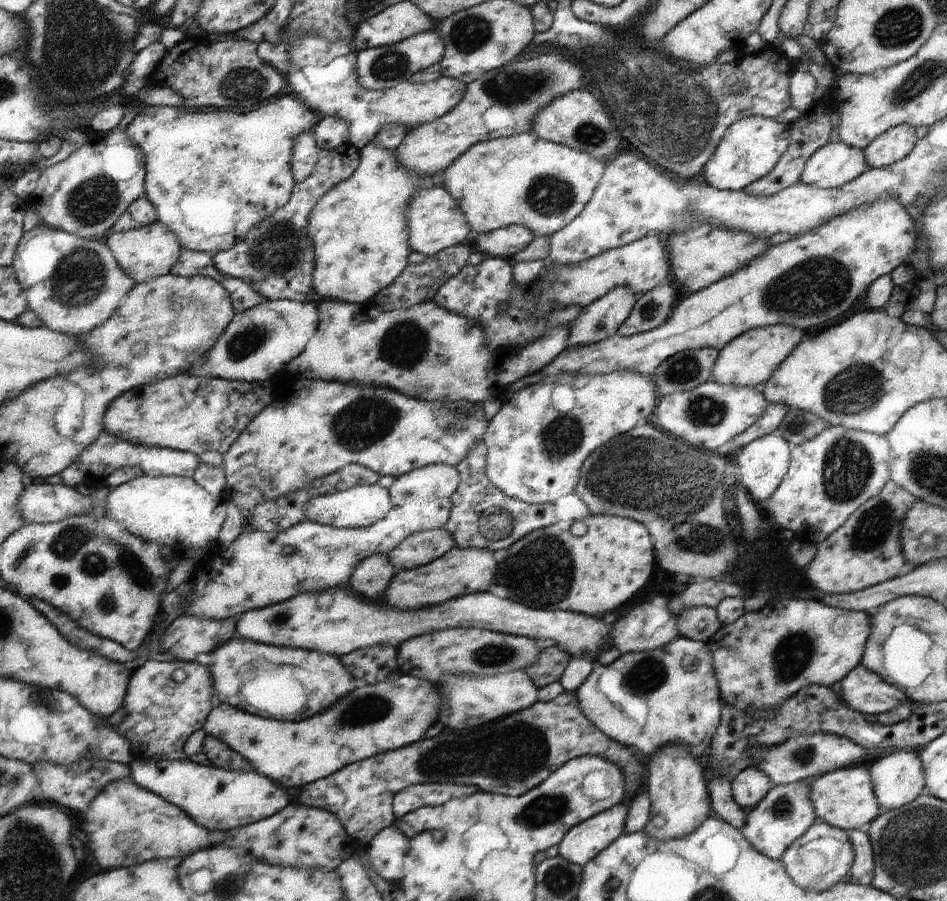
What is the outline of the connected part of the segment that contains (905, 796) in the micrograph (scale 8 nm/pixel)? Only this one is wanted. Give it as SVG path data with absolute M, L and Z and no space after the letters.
M894 751L876 760L869 769L872 788L882 810L898 809L918 796L928 795L916 751Z

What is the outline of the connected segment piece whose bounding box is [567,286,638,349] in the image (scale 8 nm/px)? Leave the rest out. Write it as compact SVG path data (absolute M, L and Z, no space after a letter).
M619 286L581 308L578 318L568 327L568 349L602 342L618 332L626 322L637 295L628 286Z

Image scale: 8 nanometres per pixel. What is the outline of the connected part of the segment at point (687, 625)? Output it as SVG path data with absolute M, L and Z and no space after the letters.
M700 606L684 610L677 618L678 634L693 641L706 643L723 625L719 622L716 608Z

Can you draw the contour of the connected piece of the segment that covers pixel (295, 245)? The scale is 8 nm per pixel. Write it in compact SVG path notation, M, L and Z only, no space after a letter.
M349 142L333 148L321 149L312 174L299 183L294 183L290 200L286 206L276 210L272 216L256 224L242 242L230 250L217 252L213 256L214 268L222 274L250 284L264 299L311 302L313 290L314 246L306 234L308 216L318 200L336 184L348 180L359 165L359 150Z

